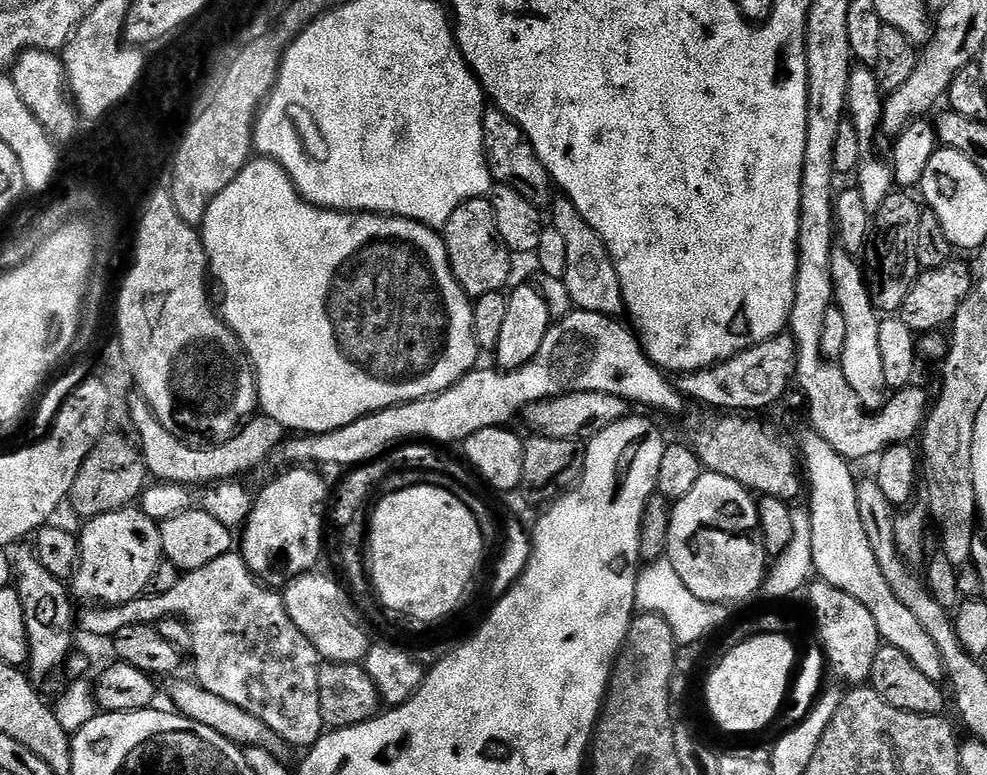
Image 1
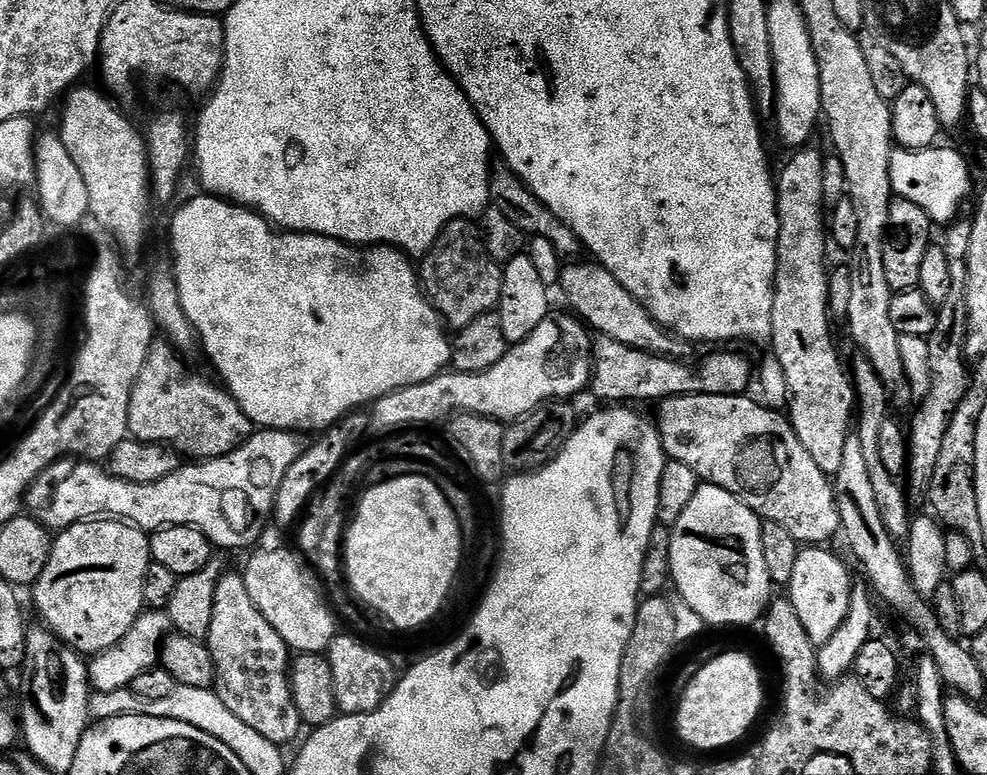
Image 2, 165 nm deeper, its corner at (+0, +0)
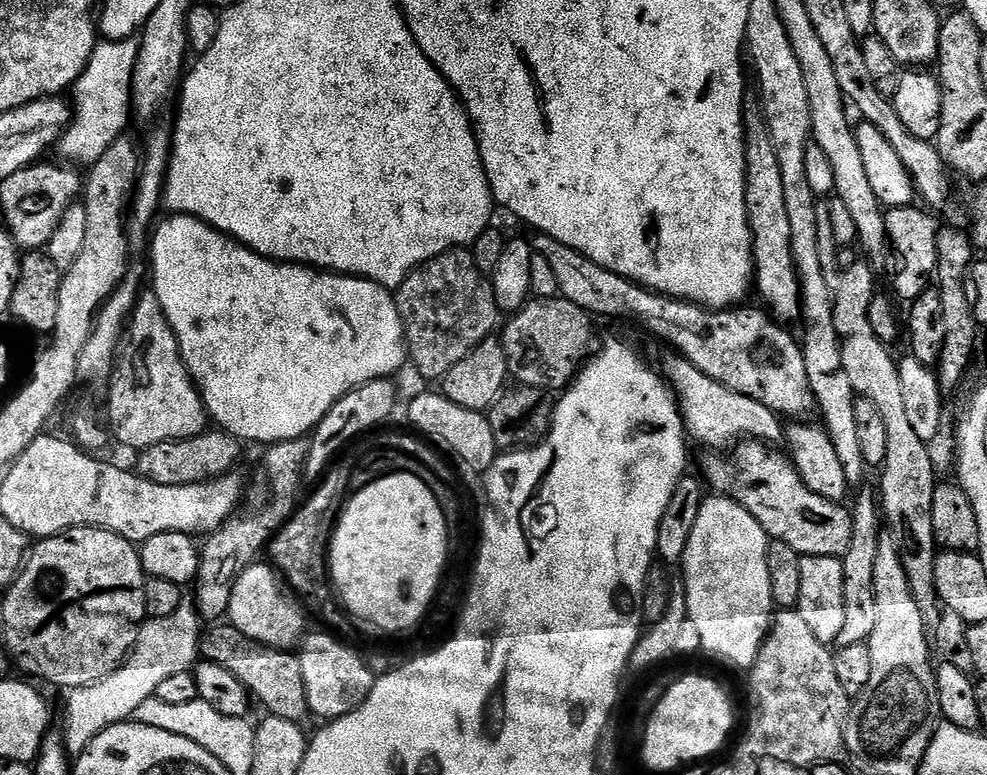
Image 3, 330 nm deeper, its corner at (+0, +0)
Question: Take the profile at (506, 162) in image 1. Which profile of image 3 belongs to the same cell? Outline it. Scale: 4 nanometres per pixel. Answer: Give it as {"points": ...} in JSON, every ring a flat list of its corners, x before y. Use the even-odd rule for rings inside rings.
{"points":[[537,235,534,240,535,255,546,258,546,263,554,270,558,281,558,293,565,300,574,302,593,318,599,316,625,316,628,320,637,320,645,324,656,336,661,336,668,344,673,344,675,351,683,356,702,374,714,378,714,382,722,382,730,390,738,390,738,394,746,394,754,398,754,402,762,402,772,412,787,418,808,418,817,411,816,399,810,390,810,378,806,378,806,362,804,361,804,349,791,336,785,325,772,319,771,315,763,307,744,308,748,306,733,306,730,308,705,308,703,304,691,304,688,300,676,300,672,296,664,296,660,292,652,292,649,288,643,288,633,280,627,280,625,276,614,274,598,262,586,258,578,250,570,246,562,246,549,236]]}

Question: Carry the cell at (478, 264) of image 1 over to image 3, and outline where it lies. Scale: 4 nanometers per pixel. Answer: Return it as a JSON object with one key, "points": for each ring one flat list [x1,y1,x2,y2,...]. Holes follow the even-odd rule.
{"points":[[451,248,418,265,395,289,394,299,404,323,407,359,428,380,444,377,466,354,489,339,502,320,491,279,480,271,468,248]]}

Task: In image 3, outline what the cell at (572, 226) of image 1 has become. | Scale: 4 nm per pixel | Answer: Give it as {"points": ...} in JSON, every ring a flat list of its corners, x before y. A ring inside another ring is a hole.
{"points":[[672,354,662,367,662,372,676,393,676,403,680,405,680,416,684,419,687,435,695,443,697,440,712,448,708,450,728,450,745,438,752,442,773,442,779,436,781,439,782,420,777,413,762,406,762,402,754,402,754,398,746,394,738,394,738,390,722,386,722,382,714,382,714,378,702,374,698,366,683,356]]}

